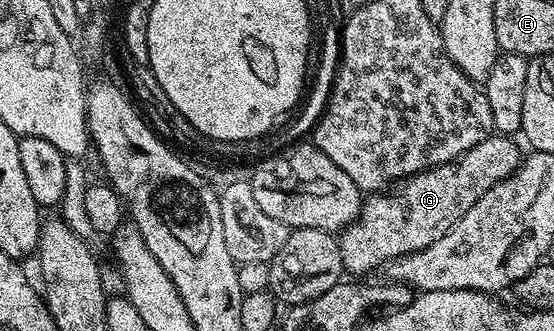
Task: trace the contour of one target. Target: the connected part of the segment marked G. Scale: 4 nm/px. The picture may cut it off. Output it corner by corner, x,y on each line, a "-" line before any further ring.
490,135
462,157
407,177
388,191
366,196
361,214
339,233
345,273
369,273
403,255
429,249
435,239
443,239
495,183
507,179
520,167
523,152
513,141
516,140
509,135

